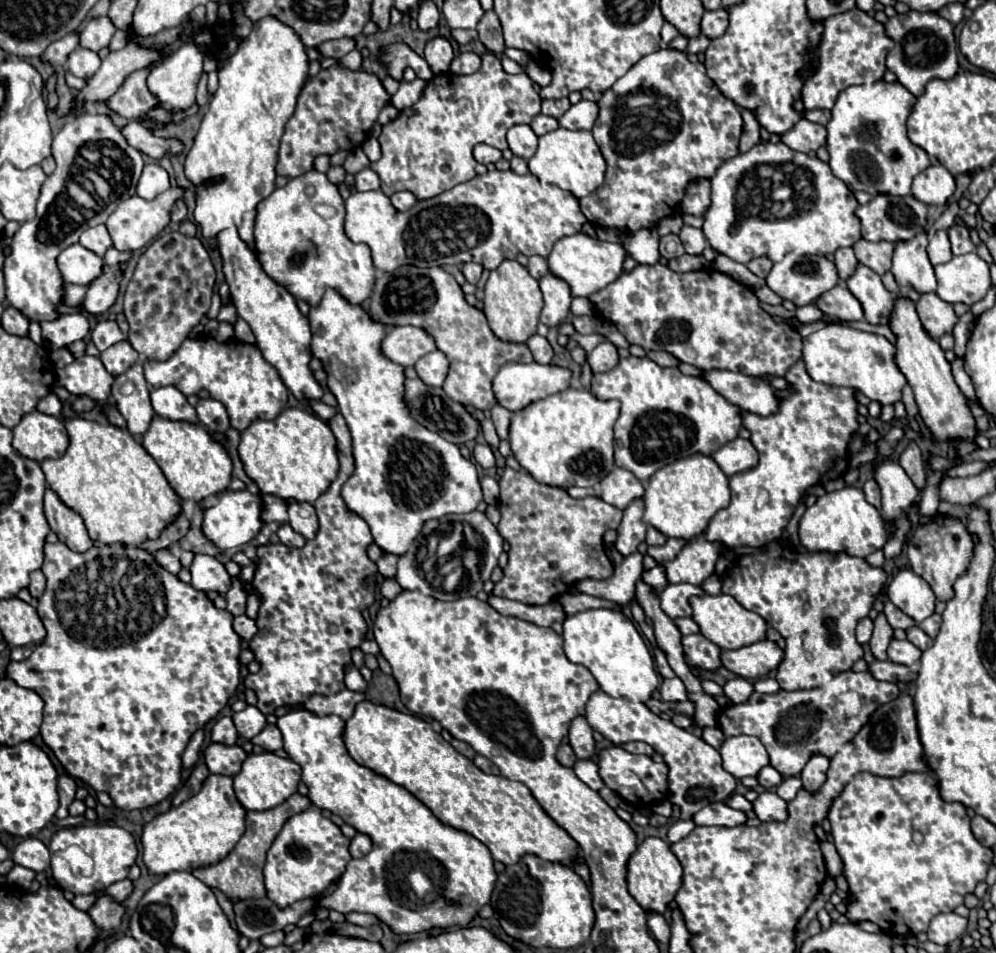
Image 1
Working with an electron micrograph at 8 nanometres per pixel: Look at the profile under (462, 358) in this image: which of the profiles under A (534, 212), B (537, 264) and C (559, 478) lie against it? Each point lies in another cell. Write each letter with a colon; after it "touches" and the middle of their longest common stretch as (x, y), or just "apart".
A: touches (414, 266)
B: apart
C: apart

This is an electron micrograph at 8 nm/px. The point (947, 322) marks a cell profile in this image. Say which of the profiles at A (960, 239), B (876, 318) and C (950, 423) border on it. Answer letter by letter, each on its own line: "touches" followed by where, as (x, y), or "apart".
A: apart
B: apart
C: touches (922, 325)

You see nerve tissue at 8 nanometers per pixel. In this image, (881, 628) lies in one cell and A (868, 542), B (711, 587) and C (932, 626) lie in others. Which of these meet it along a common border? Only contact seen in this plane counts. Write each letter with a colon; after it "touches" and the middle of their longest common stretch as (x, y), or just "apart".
A: apart
B: apart
C: apart

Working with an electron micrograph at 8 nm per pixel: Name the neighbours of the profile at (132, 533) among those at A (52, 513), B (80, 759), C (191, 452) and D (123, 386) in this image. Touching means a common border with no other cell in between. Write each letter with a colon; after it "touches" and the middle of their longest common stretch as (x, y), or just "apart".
A: touches (74, 512)
B: touches (117, 544)
C: touches (160, 470)
D: touches (131, 434)

